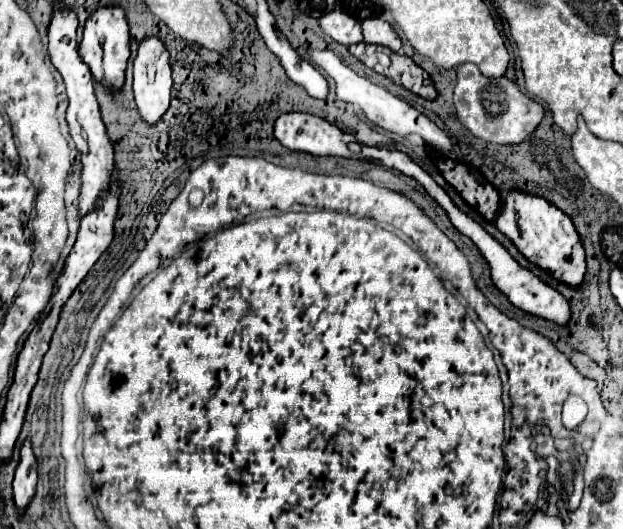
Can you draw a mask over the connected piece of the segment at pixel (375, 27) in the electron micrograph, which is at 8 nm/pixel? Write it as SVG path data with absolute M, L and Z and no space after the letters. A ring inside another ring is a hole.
M368 18L362 22L362 32L364 32L364 42L366 44L378 44L386 46L392 52L400 50L400 38L394 32L394 28L380 18Z

